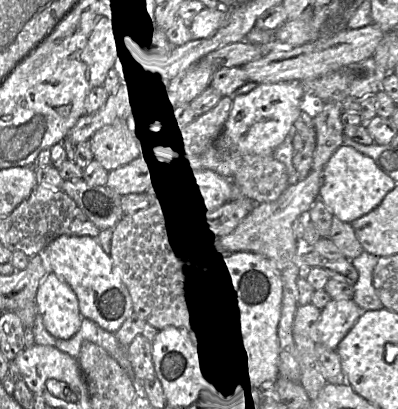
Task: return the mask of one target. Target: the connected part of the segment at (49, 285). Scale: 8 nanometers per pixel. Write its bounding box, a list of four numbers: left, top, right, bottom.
[35,272,82,340]

